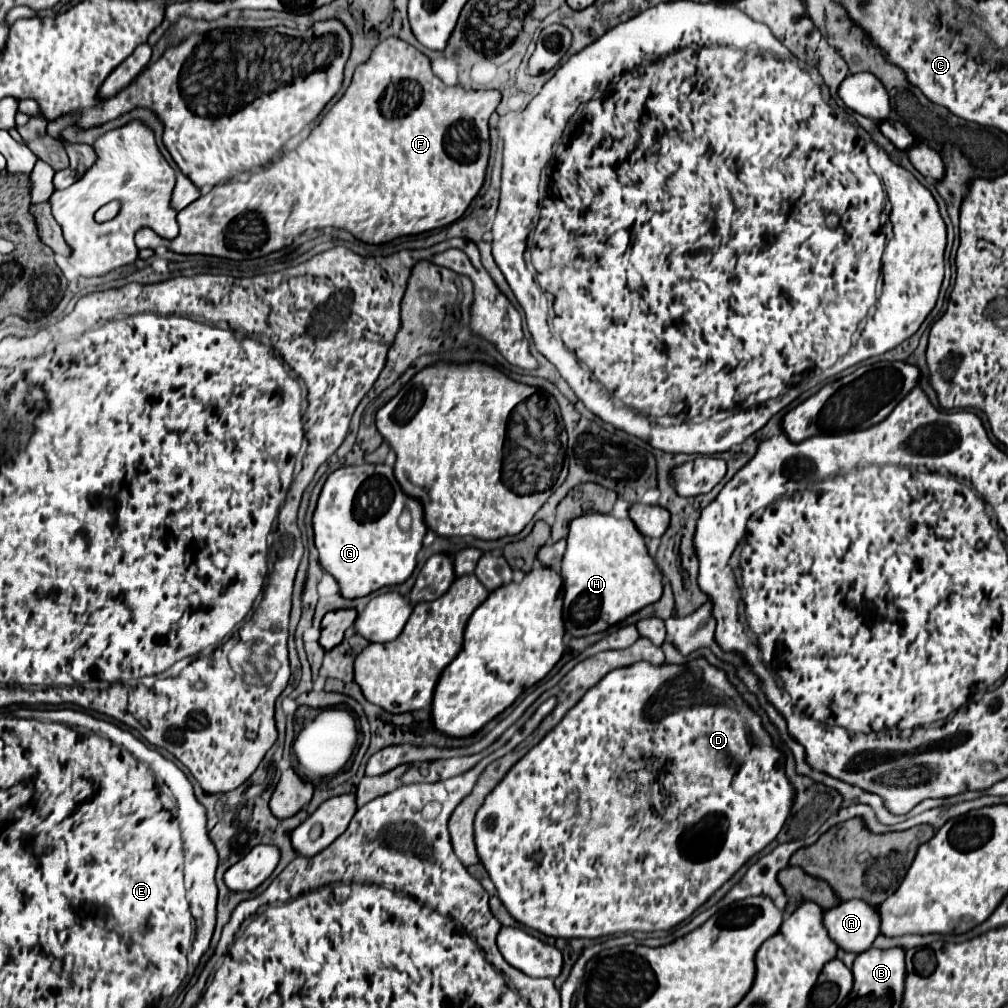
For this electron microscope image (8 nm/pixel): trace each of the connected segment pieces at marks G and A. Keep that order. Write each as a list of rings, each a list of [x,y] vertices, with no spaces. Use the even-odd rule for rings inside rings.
[[[382,463],[340,467],[334,473],[330,473],[314,509],[312,529],[314,529],[314,547],[318,549],[320,565],[326,573],[330,573],[338,581],[340,595],[344,599],[366,597],[382,587],[404,583],[416,567],[416,555],[422,549],[422,539],[428,531],[424,525],[424,511],[420,501],[404,495],[392,473],[392,467]],[[402,511],[412,513],[412,527],[408,531],[402,531],[398,527],[398,517],[402,515]]]
[[[850,899],[838,903],[838,907],[824,911],[824,927],[834,943],[854,955],[872,947],[880,933],[880,917],[876,907]]]

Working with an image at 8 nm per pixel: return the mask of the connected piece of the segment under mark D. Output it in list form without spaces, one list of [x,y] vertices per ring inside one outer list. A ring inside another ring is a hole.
[[[696,659],[688,665],[660,665],[660,667],[640,661],[632,667],[616,669],[605,675],[494,787],[494,791],[486,797],[484,805],[478,809],[474,821],[476,849],[482,865],[486,867],[490,879],[498,889],[498,897],[502,899],[510,915],[516,921],[524,923],[526,927],[538,929],[544,935],[566,937],[566,939],[572,937],[598,939],[614,933],[666,931],[678,925],[680,921],[688,919],[754,853],[762,851],[770,841],[776,839],[784,821],[790,815],[792,799],[794,799],[794,787],[788,783],[782,771],[782,753],[772,747],[772,739],[764,731],[760,717],[752,713],[752,709],[742,701],[740,693],[728,683],[724,671],[714,669],[704,659]],[[652,768],[664,769],[666,771],[664,779],[662,776],[652,780],[650,774]],[[554,805],[558,805],[560,821],[556,819],[544,821],[544,815],[552,815],[546,813],[544,809],[546,807],[550,809]]]

